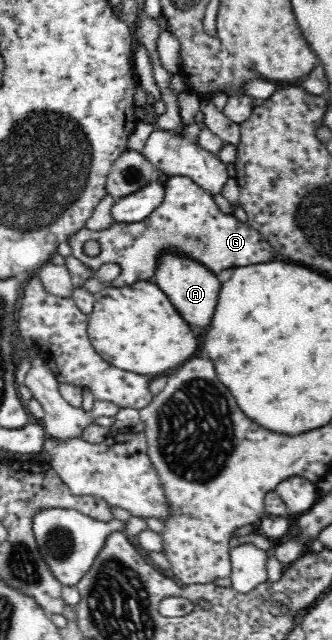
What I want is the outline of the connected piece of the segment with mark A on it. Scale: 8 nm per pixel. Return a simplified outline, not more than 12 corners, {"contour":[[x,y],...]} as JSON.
{"contour":[[167,253],[153,282],[191,328],[208,328],[217,275]]}

